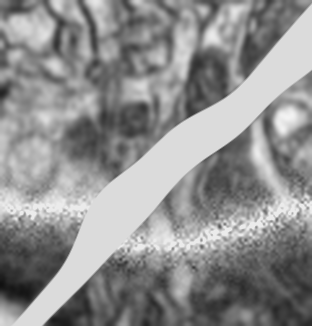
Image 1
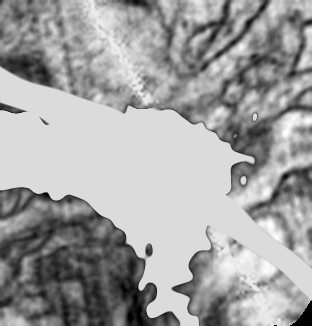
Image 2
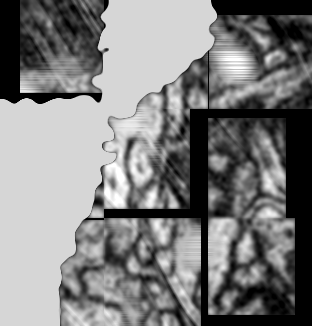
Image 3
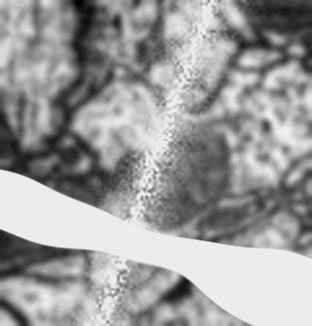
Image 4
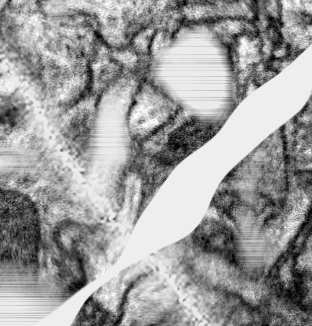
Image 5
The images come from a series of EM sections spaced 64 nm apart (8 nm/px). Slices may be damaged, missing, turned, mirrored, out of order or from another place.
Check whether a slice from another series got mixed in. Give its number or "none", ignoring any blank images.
4

